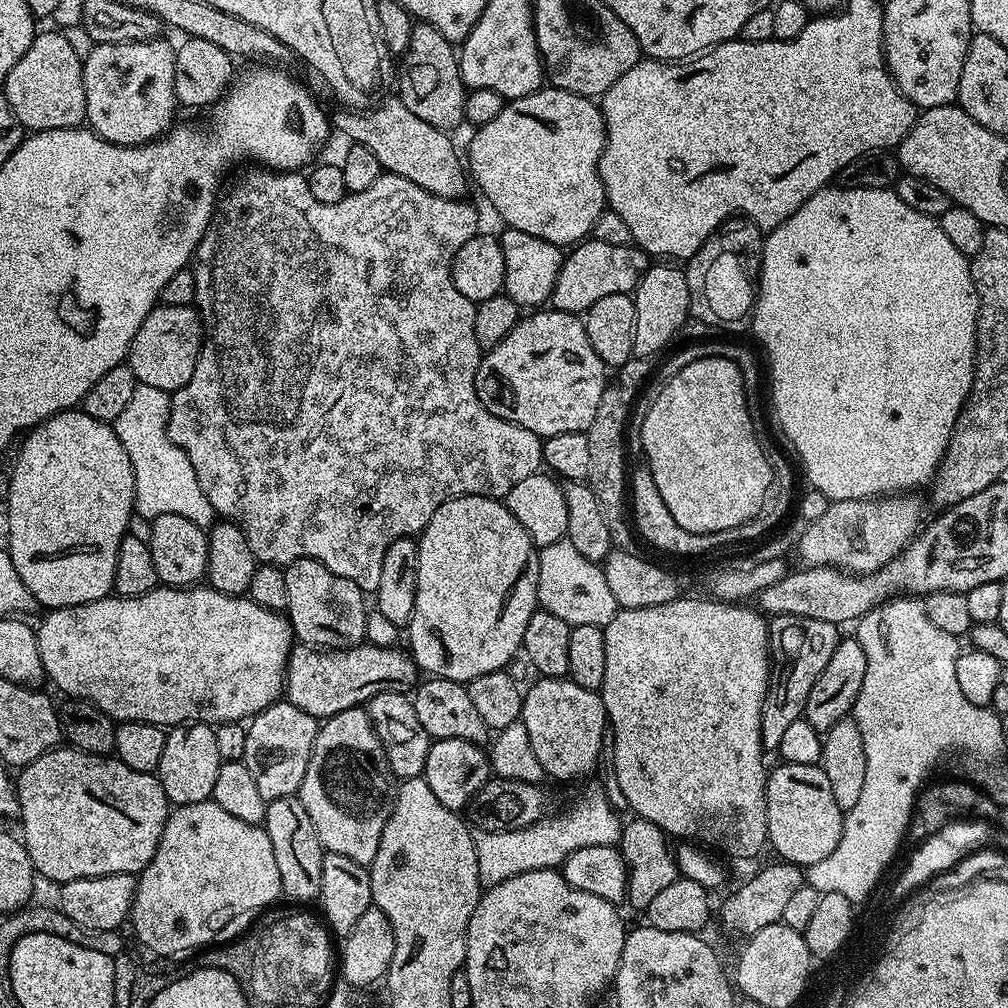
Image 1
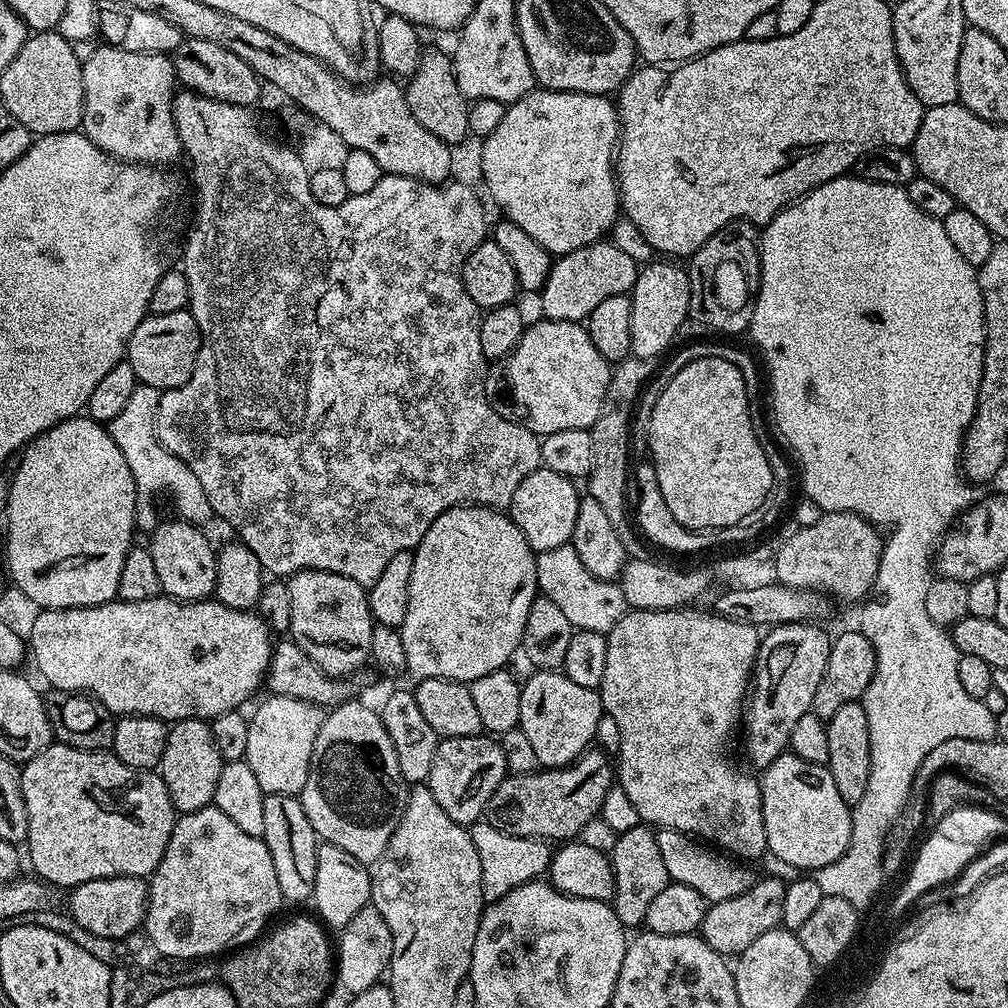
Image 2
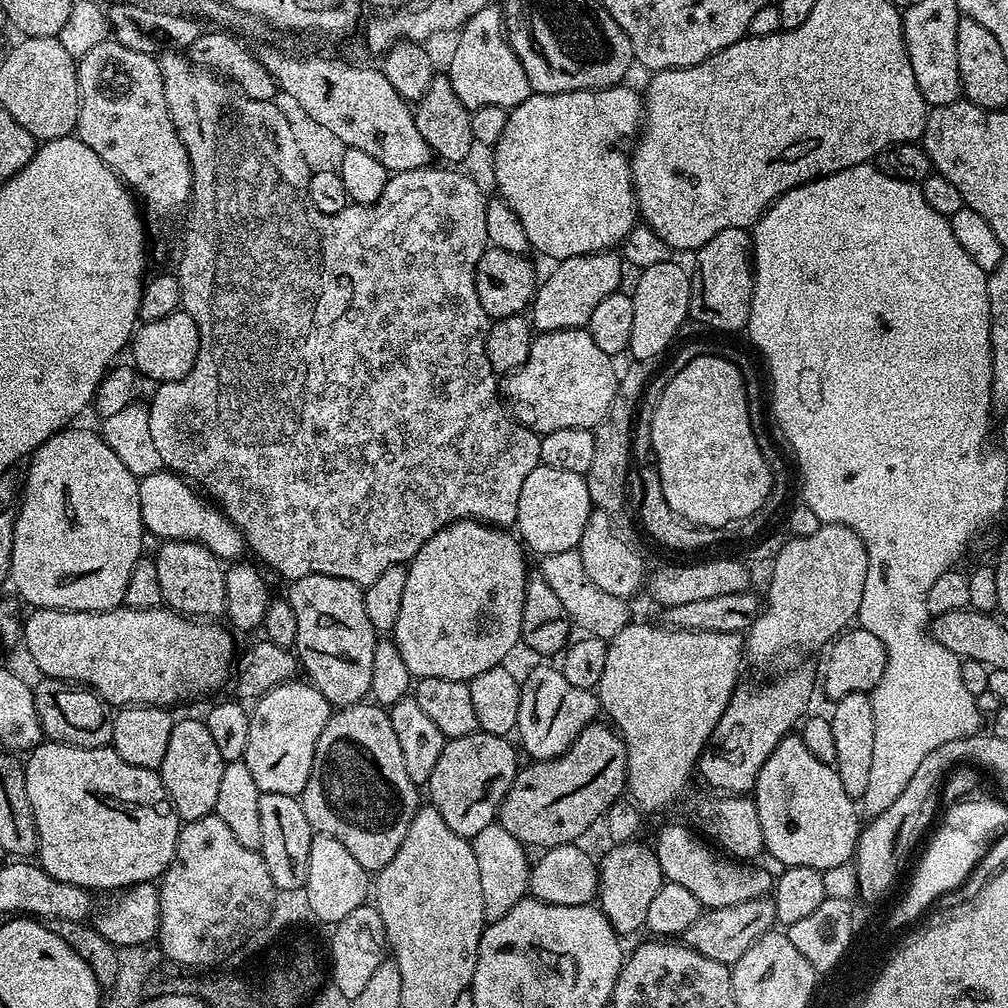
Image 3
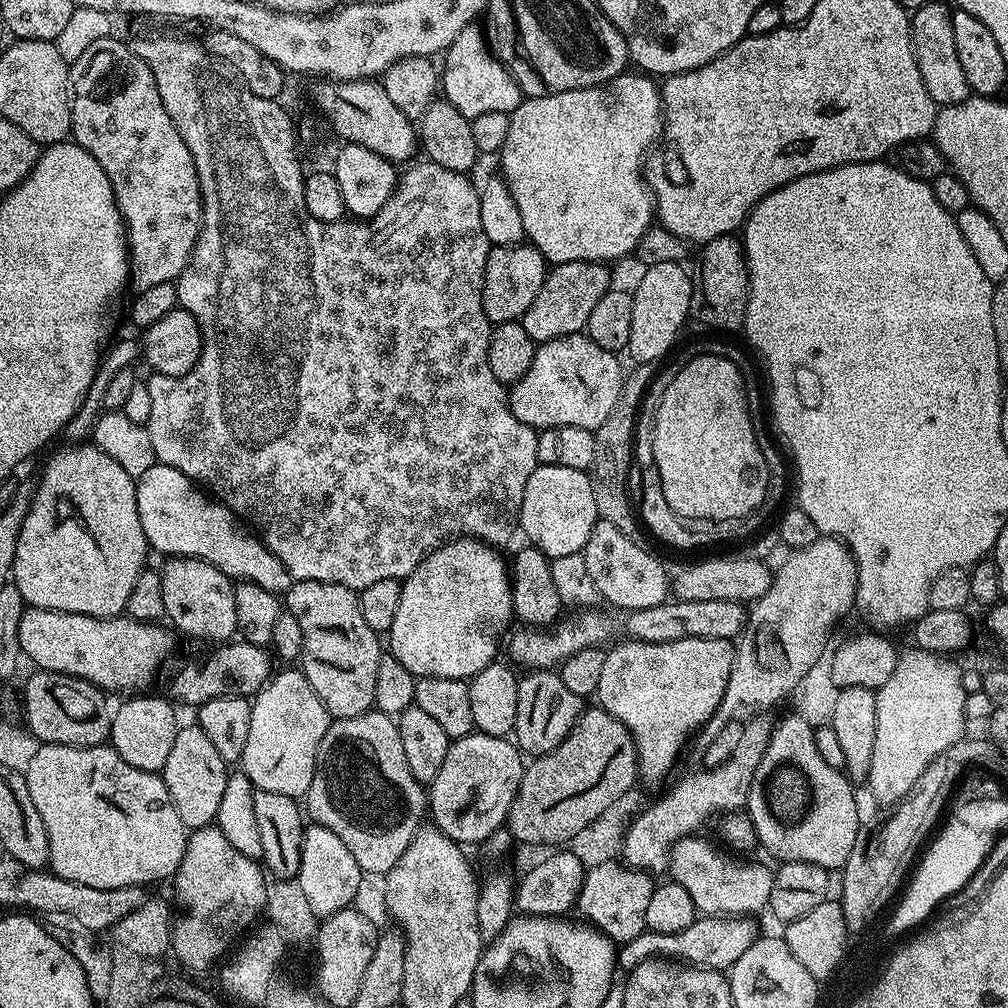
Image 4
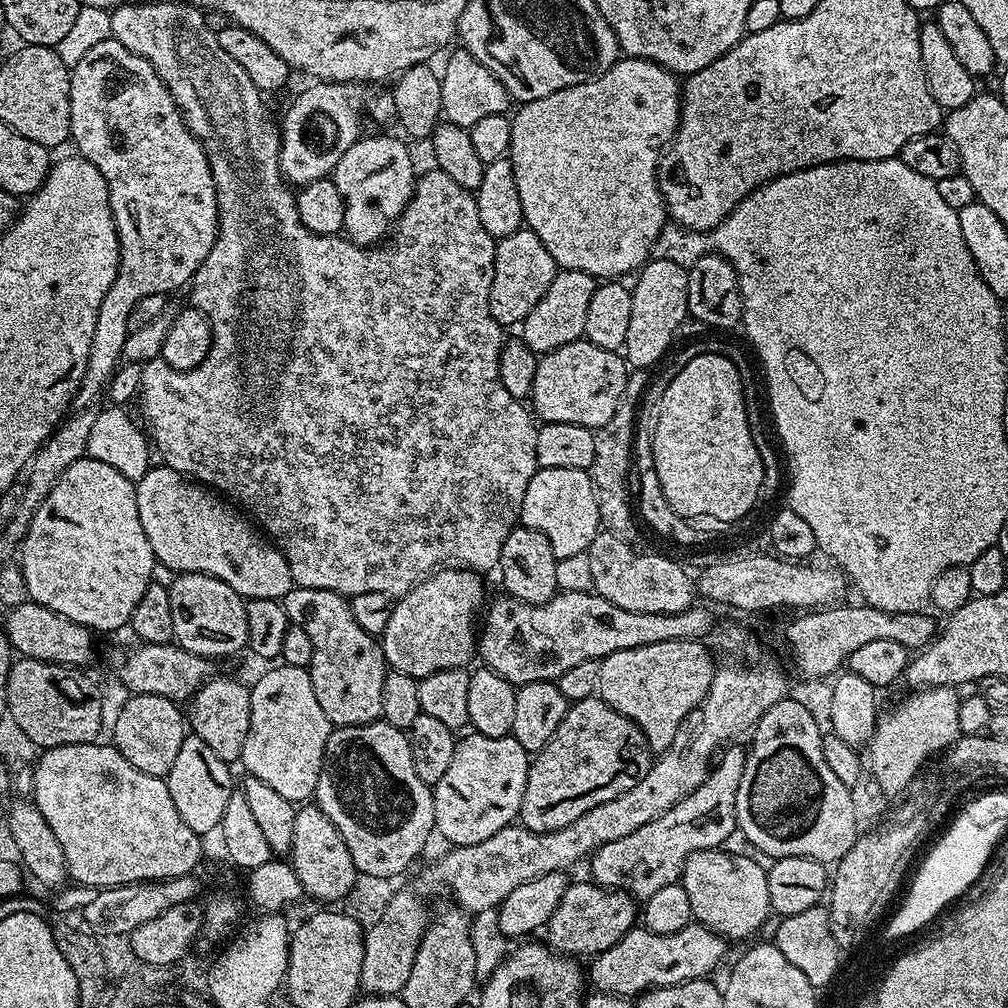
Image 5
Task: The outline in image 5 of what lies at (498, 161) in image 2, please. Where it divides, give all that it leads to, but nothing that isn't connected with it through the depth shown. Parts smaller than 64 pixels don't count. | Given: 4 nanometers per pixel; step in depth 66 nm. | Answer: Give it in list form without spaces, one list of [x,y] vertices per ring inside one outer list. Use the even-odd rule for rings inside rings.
[[[621,58],[614,66],[610,66],[610,70],[606,70],[606,74],[598,78],[587,80],[578,86],[570,86],[566,90],[558,90],[558,94],[550,94],[546,98],[529,100],[517,107],[520,109],[517,110],[516,116],[511,117],[512,129],[507,159],[511,160],[514,166],[514,186],[518,186],[518,198],[522,202],[524,224],[531,232],[538,234],[542,246],[550,250],[550,258],[554,258],[557,269],[582,270],[597,278],[624,278],[627,272],[635,273],[648,263],[654,242],[666,223],[666,205],[664,196],[660,193],[658,169],[662,153],[671,145],[676,134],[676,127],[680,125],[681,91],[682,84],[677,73],[668,72],[662,66],[649,60]]]

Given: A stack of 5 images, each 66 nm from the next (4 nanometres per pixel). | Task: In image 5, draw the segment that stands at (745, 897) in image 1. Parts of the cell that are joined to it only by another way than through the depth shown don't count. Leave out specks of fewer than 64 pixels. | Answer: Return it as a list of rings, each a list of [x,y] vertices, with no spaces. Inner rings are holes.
[[[690,923],[678,934],[654,934],[649,928],[637,926],[631,928],[623,938],[614,942],[610,950],[597,952],[591,961],[590,984],[596,992],[607,992],[610,996],[623,996],[625,998],[635,998],[642,992],[648,992],[652,988],[665,988],[681,984],[687,980],[703,980],[711,977],[712,971],[724,960],[724,951],[730,947],[729,941],[718,935],[717,932],[710,931],[705,924]]]

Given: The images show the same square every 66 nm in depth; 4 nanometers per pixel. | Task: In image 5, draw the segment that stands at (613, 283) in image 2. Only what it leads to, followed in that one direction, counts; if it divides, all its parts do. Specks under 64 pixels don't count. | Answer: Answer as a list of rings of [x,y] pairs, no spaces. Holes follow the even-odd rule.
[[[582,270],[557,271],[554,282],[550,282],[550,290],[546,290],[546,294],[542,294],[538,306],[534,306],[534,310],[530,310],[530,314],[526,314],[523,324],[519,325],[519,339],[524,340],[526,346],[530,346],[530,350],[534,350],[538,354],[553,352],[558,350],[558,346],[566,346],[570,342],[581,339],[586,330],[586,309],[590,307],[590,298],[594,298],[597,283],[597,277],[586,274]]]

